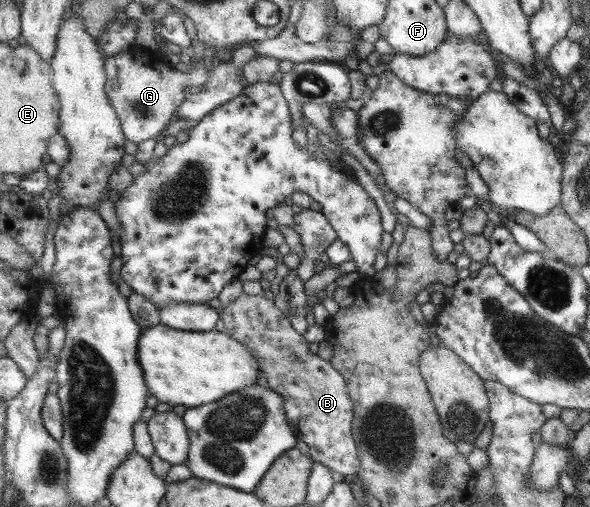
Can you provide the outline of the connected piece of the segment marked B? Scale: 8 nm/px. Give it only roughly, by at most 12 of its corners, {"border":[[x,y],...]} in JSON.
{"border":[[243,293],[225,334],[251,349],[310,457],[361,475],[346,378],[274,299]]}

